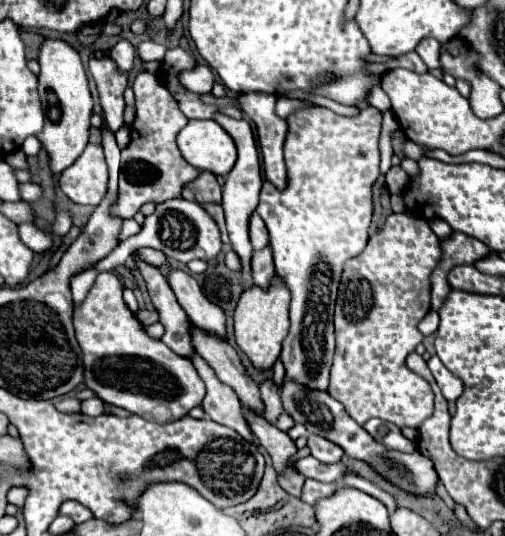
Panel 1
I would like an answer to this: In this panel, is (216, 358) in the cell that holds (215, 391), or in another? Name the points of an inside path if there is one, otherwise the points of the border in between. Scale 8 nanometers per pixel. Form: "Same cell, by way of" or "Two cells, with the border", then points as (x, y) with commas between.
Two cells, with the border (195, 354), (200, 355), (212, 367), (216, 372), (217, 378), (222, 383), (229, 385), (236, 392), (240, 403), (245, 408)

